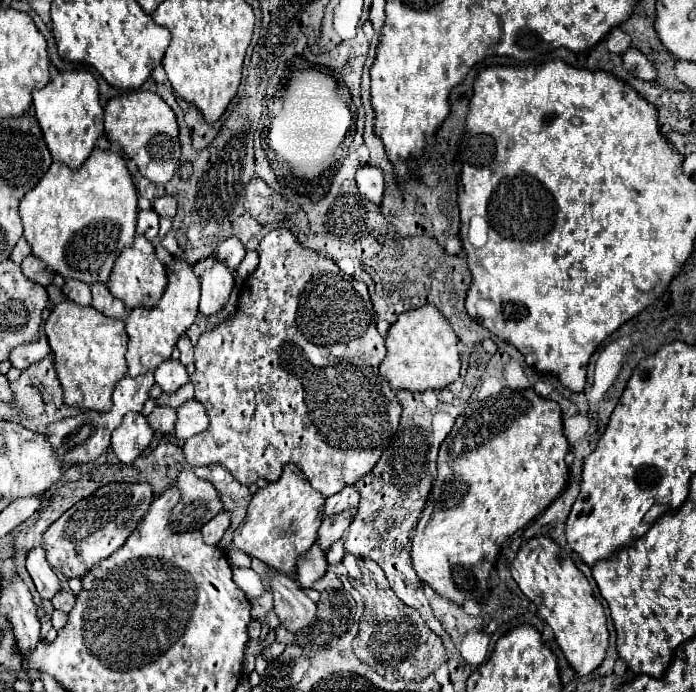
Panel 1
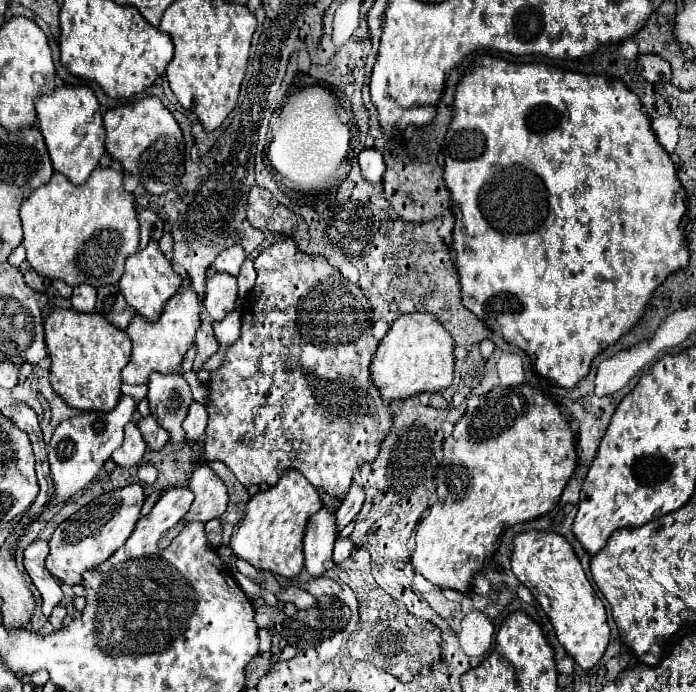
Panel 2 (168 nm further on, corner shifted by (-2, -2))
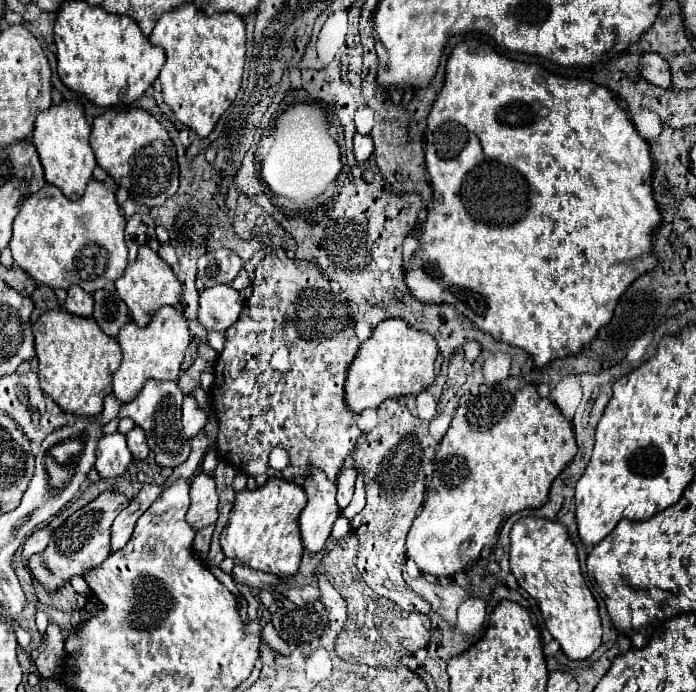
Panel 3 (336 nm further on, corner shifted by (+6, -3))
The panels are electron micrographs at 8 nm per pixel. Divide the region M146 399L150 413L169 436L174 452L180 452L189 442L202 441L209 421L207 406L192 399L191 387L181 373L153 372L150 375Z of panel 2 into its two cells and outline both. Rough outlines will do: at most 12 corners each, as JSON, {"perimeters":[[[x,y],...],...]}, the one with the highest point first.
{"perimeters":[[[153,372],[150,413],[173,451],[188,443],[182,422],[194,401],[181,373]],[[193,401],[182,422],[188,443],[204,439],[207,406]]]}

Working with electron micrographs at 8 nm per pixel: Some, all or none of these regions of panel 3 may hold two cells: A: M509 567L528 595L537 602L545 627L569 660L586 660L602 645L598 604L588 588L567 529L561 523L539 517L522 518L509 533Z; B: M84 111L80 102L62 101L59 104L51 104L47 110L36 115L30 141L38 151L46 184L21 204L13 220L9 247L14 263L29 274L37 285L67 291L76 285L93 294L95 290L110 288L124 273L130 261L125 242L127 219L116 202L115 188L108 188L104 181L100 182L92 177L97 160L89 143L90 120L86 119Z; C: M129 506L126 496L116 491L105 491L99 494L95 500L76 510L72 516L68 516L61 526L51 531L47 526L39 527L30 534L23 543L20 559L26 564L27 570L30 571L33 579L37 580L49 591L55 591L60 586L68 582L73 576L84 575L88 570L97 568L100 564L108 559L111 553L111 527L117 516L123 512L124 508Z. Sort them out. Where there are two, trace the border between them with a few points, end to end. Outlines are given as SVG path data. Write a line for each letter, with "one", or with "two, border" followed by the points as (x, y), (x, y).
A: one
B: two, border (92, 178), (86, 183), (81, 196), (76, 199), (67, 197), (52, 183), (46, 183)
C: two, border (51, 531), (45, 547), (40, 552), (35, 553), (27, 563)

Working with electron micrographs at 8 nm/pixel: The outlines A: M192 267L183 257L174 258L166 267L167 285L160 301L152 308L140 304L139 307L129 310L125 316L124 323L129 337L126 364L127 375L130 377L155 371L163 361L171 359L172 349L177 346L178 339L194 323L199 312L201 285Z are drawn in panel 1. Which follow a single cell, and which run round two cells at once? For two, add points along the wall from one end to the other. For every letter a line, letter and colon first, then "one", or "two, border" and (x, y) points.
A: one

